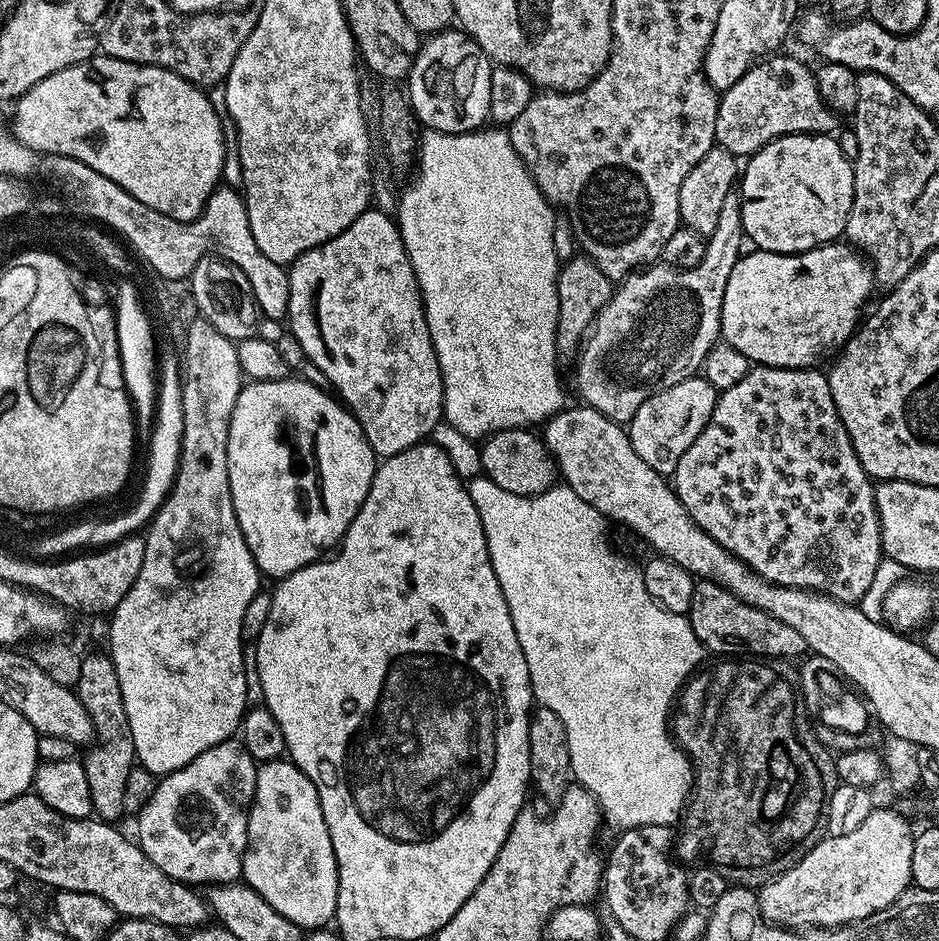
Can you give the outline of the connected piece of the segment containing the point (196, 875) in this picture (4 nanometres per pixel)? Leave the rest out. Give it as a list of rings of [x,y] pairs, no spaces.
[[[239,738],[210,742],[210,746],[202,746],[202,750],[190,754],[190,758],[184,758],[180,764],[165,767],[161,771],[164,773],[141,794],[140,801],[137,804],[135,801],[131,809],[132,843],[146,854],[152,865],[166,874],[166,878],[174,878],[174,882],[182,882],[182,886],[211,890],[226,884],[235,885],[240,878],[244,831],[248,829],[257,767],[257,761]]]

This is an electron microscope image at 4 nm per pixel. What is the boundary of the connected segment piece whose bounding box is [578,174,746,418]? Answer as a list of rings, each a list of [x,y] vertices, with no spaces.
[[[733,174],[722,192],[722,203],[718,206],[718,219],[714,222],[714,234],[704,244],[704,252],[696,263],[682,272],[653,270],[633,279],[623,289],[620,297],[613,299],[598,314],[598,318],[588,331],[578,357],[578,384],[588,395],[587,403],[601,408],[612,416],[626,418],[654,390],[670,386],[674,382],[693,375],[696,363],[704,356],[704,351],[717,339],[716,323],[722,302],[722,286],[734,262],[742,254],[742,238],[746,235],[742,222],[742,202],[740,198],[741,177]]]

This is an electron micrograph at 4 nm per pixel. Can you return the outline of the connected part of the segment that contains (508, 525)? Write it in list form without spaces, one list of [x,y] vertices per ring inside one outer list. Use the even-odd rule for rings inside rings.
[[[477,478],[468,480],[468,489],[470,498],[474,498],[474,510],[478,510],[478,518],[482,518],[482,534],[486,538],[488,561],[494,570],[494,578],[498,578],[498,586],[502,586],[506,610],[510,610],[510,626],[514,626],[514,638],[518,638],[518,650],[526,666],[528,691],[535,699],[550,706],[550,711],[558,717],[562,726],[562,746],[567,767],[589,784],[600,800],[609,805],[612,803],[632,824],[673,819],[686,788],[686,757],[670,731],[669,721],[668,724],[664,721],[664,707],[667,704],[669,707],[670,697],[683,685],[689,673],[705,659],[703,656],[706,645],[698,630],[694,630],[694,622],[690,622],[688,613],[664,609],[648,596],[641,576],[641,565],[638,562],[636,565],[635,560],[623,552],[612,538],[610,518],[604,517],[597,508],[590,506],[590,502],[586,502],[586,498],[582,498],[576,488],[561,486],[546,494],[519,496],[510,494],[510,490],[502,490],[502,486],[498,486],[493,480]]]

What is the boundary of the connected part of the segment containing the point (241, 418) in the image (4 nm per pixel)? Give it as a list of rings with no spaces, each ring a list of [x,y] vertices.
[[[285,374],[278,378],[251,381],[240,395],[238,406],[234,410],[234,418],[230,422],[230,438],[226,442],[226,470],[238,526],[246,538],[246,546],[250,546],[250,554],[254,558],[257,569],[261,573],[269,572],[269,577],[272,578],[293,572],[303,564],[310,563],[323,553],[320,552],[323,548],[331,549],[339,541],[340,537],[344,535],[350,518],[354,518],[354,510],[358,510],[358,506],[366,494],[366,486],[370,482],[374,467],[374,453],[366,442],[366,434],[362,434],[358,422],[354,422],[354,414],[350,414],[347,406],[337,398],[335,392],[327,384],[319,379],[316,381],[311,380],[308,376],[298,375],[302,374]]]

